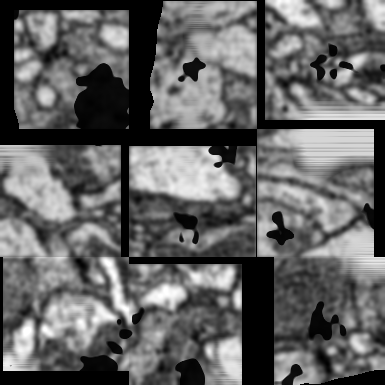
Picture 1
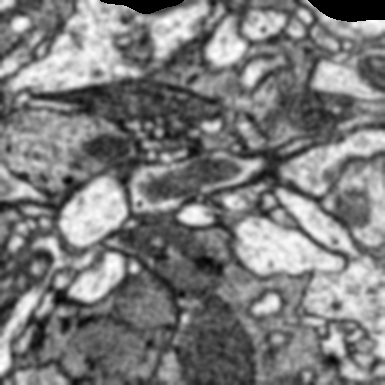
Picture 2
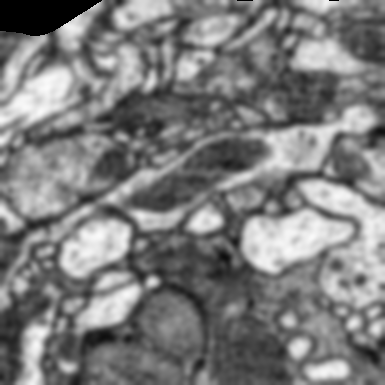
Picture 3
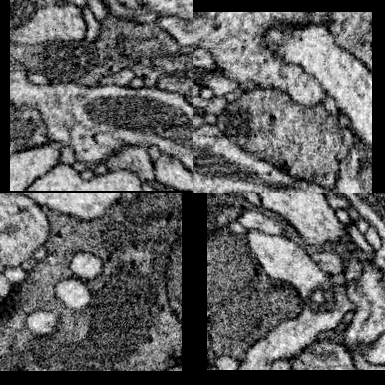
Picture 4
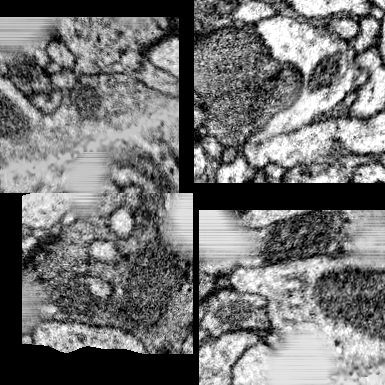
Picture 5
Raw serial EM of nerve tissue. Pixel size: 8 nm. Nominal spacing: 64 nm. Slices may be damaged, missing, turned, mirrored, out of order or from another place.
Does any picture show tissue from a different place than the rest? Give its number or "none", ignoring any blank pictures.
none

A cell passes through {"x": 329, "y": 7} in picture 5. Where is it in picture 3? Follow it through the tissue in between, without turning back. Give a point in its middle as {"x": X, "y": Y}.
{"x": 108, "y": 238}

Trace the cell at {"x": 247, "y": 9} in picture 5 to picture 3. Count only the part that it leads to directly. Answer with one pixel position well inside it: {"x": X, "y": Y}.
{"x": 111, "y": 279}

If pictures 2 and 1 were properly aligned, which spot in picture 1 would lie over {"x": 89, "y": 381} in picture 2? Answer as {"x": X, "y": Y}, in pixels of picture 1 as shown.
{"x": 21, "y": 335}

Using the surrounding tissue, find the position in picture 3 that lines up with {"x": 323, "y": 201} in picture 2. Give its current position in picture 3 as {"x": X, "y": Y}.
{"x": 325, "y": 168}

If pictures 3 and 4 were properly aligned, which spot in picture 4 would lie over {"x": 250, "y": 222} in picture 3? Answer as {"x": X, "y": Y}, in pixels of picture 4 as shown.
{"x": 124, "y": 174}

